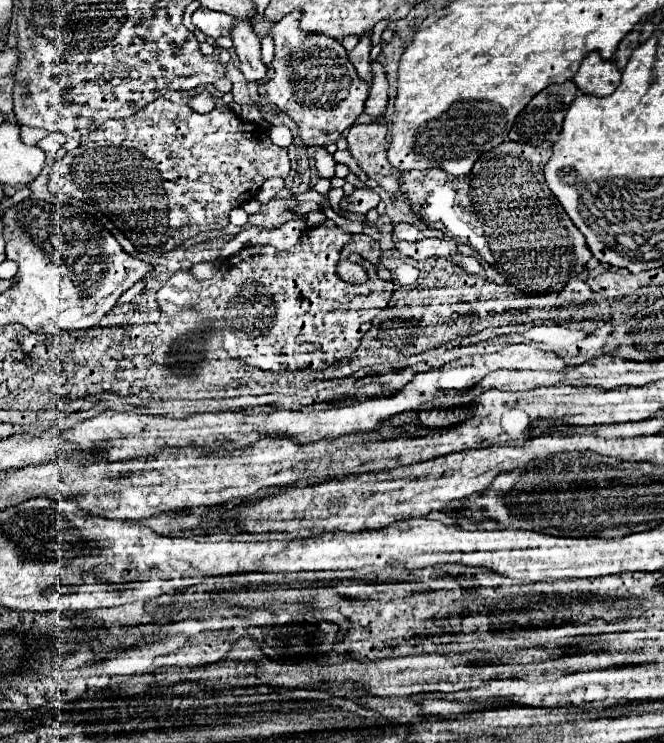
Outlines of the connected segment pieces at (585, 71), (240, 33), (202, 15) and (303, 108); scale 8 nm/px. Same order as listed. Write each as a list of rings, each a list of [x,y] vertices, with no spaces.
[[[598,52],[587,54],[573,78],[577,88],[591,96],[609,96],[621,82],[621,72],[615,62],[601,60]]]
[[[237,22],[233,28],[233,46],[241,62],[241,72],[249,82],[261,82],[267,76],[267,66],[261,60],[261,40],[249,22]]]
[[[199,8],[193,12],[191,22],[195,28],[199,28],[205,36],[209,38],[221,38],[221,36],[231,36],[231,26],[235,24],[235,18],[223,12],[213,12],[207,8]]]
[[[295,10],[271,26],[269,36],[275,40],[275,60],[267,96],[297,122],[305,146],[327,146],[337,142],[363,114],[369,84],[357,76],[339,40],[323,34],[305,34],[299,28],[299,16],[299,10]]]

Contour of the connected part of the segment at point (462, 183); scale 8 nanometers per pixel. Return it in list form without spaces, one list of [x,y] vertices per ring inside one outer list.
[[[505,140],[487,154],[479,156],[471,168],[471,174],[467,176],[457,178],[439,168],[405,172],[401,192],[409,202],[413,214],[417,214],[423,224],[441,230],[457,244],[461,242],[471,246],[471,250],[477,252],[485,262],[489,262],[493,268],[499,268],[497,272],[507,280],[507,284],[517,286],[523,294],[559,292],[571,278],[579,276],[585,270],[587,262],[591,260],[591,252],[587,248],[585,236],[575,228],[567,212],[559,206],[557,198],[545,184],[543,166],[551,158],[551,148],[553,144],[549,142],[541,146],[529,146]]]

